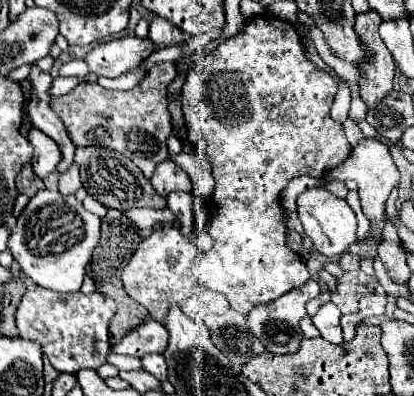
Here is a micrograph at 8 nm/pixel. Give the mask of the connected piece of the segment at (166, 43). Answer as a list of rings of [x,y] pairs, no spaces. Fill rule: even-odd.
[[[153,17],[151,21],[151,29],[149,29],[149,39],[155,45],[163,45],[163,47],[171,47],[171,45],[179,45],[185,41],[185,33],[175,27],[173,23],[161,19],[161,17]]]

